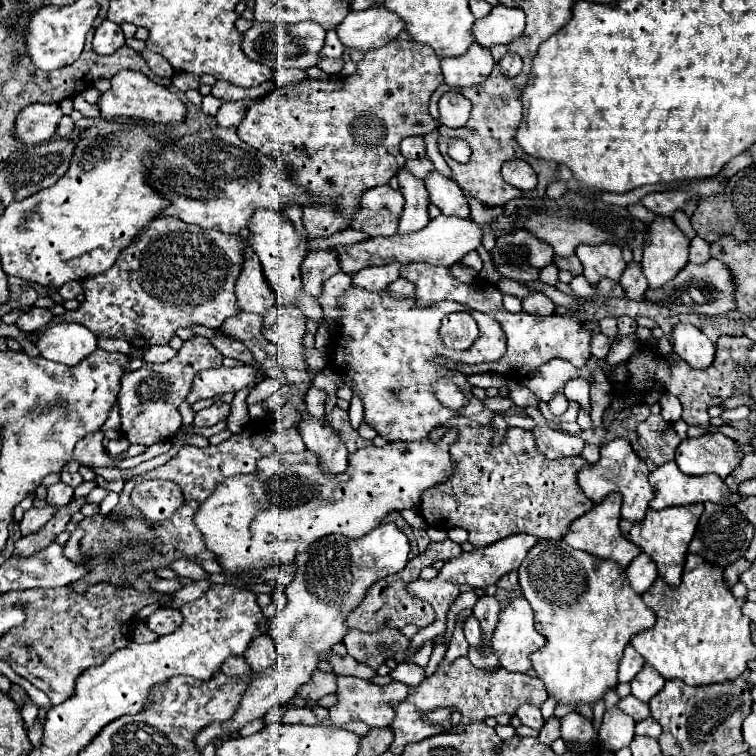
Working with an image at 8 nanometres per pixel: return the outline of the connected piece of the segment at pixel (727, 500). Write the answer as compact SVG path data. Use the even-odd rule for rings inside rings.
M668 462L654 472L650 472L650 486L654 488L654 498L650 502L652 510L664 510L670 506L688 506L688 504L698 504L698 502L718 502L724 506L732 506L740 502L744 496L732 494L724 480L716 474L704 474L704 476L686 476L680 472L676 462Z

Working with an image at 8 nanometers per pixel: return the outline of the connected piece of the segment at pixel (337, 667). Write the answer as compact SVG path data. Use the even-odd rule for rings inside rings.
M334 652L328 654L320 654L322 660L328 660L334 666L334 674L338 676L356 676L356 678L364 678L364 680L372 680L376 676L376 670L356 662L350 656L336 656Z

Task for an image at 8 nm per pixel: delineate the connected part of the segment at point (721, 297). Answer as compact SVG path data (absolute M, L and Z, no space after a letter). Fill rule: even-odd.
M710 258L706 264L692 264L688 262L680 274L662 286L660 290L648 290L646 300L658 306L670 308L674 314L726 314L736 310L736 282L732 282L732 270L724 266L724 262L716 262Z

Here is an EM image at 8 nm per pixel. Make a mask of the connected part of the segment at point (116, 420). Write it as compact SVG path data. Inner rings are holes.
M114 404L112 412L110 412L110 418L104 422L102 432L104 432L104 436L106 436L108 440L120 436L120 416L118 416L118 408L116 408L116 404Z

